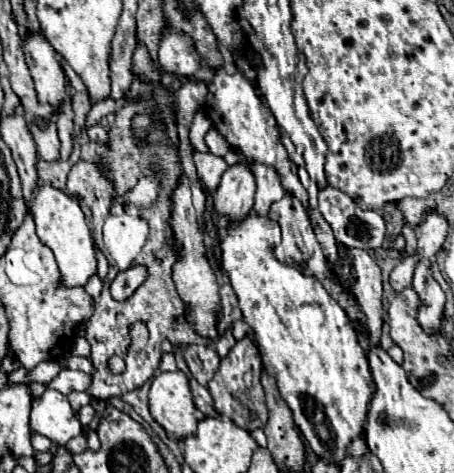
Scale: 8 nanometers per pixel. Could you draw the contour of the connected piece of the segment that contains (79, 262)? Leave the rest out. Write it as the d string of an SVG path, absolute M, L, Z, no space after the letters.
M38 187L34 193L34 203L30 207L34 221L36 221L36 233L38 239L54 253L56 263L60 267L62 283L64 287L86 287L88 279L96 275L96 251L94 241L86 223L86 217L80 209L80 205L70 199L66 193L54 187Z

